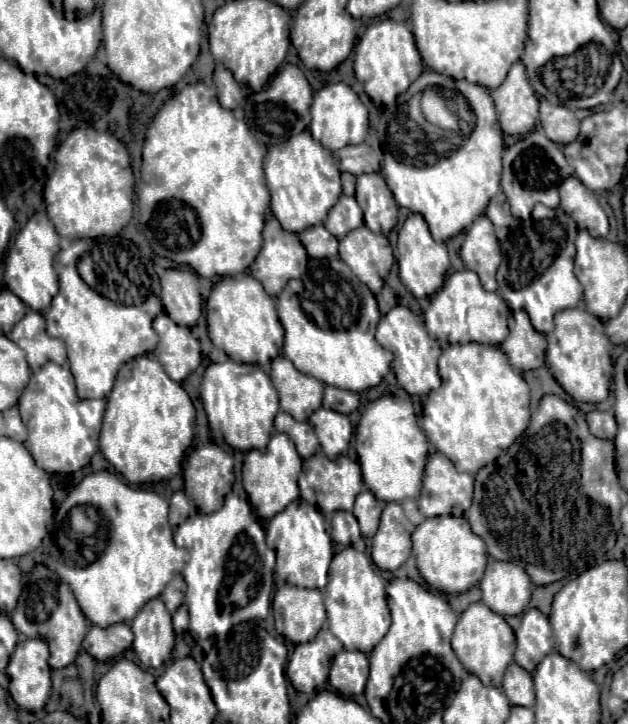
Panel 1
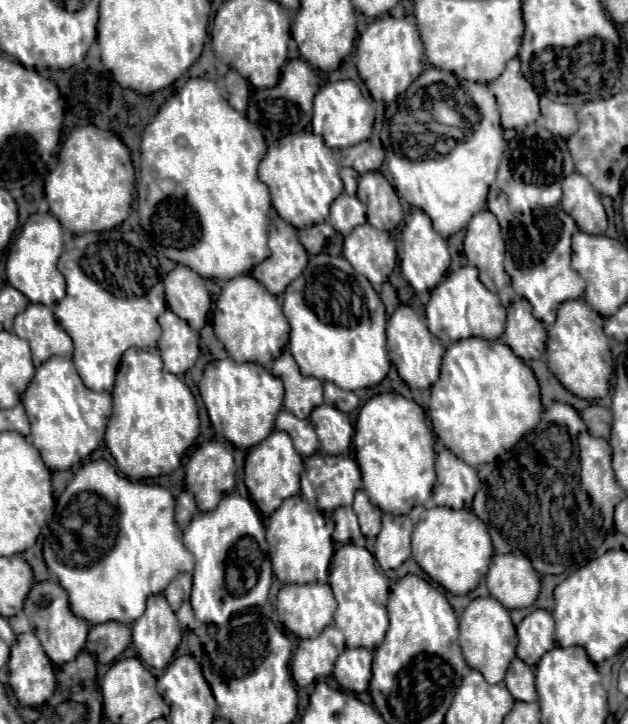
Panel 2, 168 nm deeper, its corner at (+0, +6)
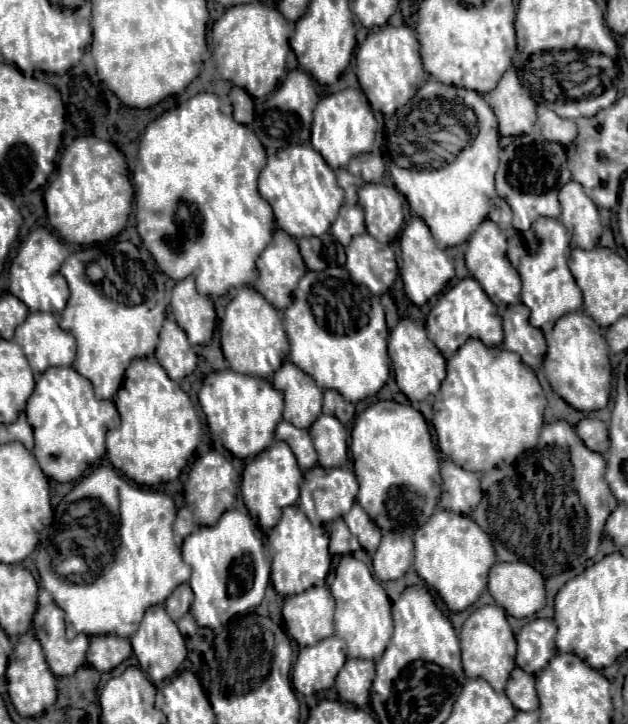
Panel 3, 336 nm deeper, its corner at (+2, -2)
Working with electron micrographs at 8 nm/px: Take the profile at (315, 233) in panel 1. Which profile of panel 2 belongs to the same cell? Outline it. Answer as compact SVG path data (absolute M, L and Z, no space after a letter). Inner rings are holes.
M320 226L298 230L298 236L300 236L300 244L308 250L308 254L322 254L324 252L326 236L322 234Z

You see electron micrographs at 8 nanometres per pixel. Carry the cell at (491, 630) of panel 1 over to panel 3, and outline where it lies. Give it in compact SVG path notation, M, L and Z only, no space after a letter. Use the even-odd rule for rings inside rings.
M482 606L470 614L460 630L462 666L468 678L484 678L496 692L504 692L506 680L516 662L516 640L506 620L506 612L500 606Z

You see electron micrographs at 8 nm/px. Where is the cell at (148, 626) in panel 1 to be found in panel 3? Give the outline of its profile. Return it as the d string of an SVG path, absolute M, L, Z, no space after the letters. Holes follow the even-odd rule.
M150 606L140 622L138 632L130 638L133 656L138 660L139 668L146 672L146 676L152 682L163 681L164 678L170 678L176 668L180 666L180 662L186 658L186 646L184 646L184 638L178 632L178 626L174 624L174 620L166 614L164 606Z

